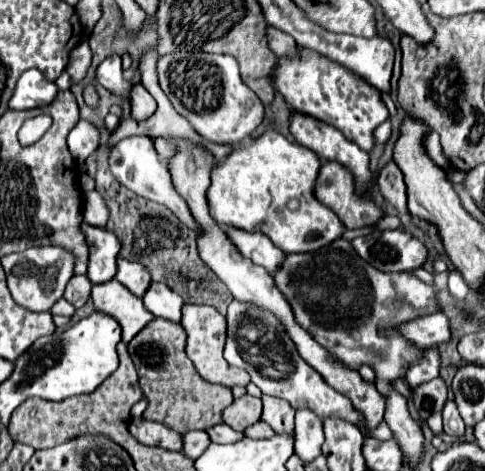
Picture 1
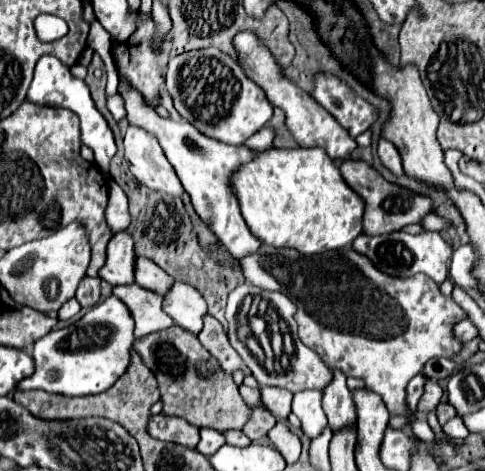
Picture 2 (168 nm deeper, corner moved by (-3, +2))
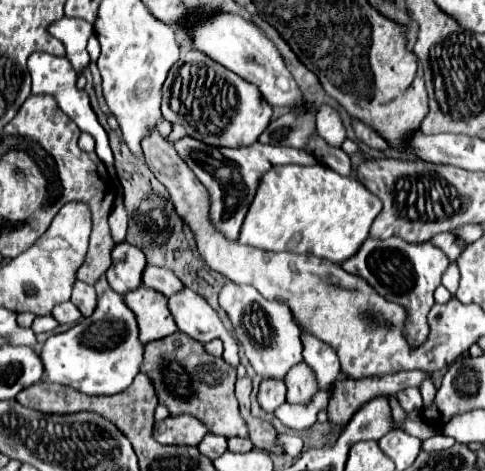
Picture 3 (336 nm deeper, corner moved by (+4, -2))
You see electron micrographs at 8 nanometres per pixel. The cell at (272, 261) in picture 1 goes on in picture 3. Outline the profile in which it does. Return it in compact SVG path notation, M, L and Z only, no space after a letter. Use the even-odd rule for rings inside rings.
M185 136L183 140L175 142L177 152L185 162L189 162L189 168L201 178L205 188L211 194L211 222L217 226L219 232L223 232L227 238L237 238L243 218L253 202L253 196L257 192L257 186L265 172L269 172L273 166L283 164L301 164L311 166L317 164L317 158L313 154L307 154L305 150L287 148L287 146L267 146L261 142L251 144L249 148L215 148L205 142L197 142L195 138ZM219 168L227 168L227 180L219 180Z

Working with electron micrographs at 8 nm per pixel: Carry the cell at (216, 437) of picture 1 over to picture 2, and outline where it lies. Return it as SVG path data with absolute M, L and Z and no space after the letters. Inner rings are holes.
M226 430L224 438L232 446L248 446L248 444L252 444L252 440L242 430Z

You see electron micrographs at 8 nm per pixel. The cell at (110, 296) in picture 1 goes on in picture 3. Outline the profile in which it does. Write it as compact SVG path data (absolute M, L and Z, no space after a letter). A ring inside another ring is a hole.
M141 284L137 290L131 290L125 294L125 302L137 316L139 336L143 344L161 340L177 332L177 324L167 308L165 294L159 294L157 290Z

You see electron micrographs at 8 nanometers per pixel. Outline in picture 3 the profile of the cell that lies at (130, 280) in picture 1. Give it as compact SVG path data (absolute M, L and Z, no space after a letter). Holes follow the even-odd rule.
M147 266L145 268L145 278L143 284L149 288L155 288L157 292L165 296L173 296L179 290L183 290L183 282L167 268L157 268L157 266Z

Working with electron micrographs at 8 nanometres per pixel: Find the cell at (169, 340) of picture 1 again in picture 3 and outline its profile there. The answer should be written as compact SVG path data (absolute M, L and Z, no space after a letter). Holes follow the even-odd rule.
M175 332L145 346L145 362L141 372L149 376L155 386L157 398L169 408L173 416L191 414L205 422L209 432L231 438L247 436L247 424L239 414L239 402L235 398L237 368L223 358L207 354L205 346L183 332Z

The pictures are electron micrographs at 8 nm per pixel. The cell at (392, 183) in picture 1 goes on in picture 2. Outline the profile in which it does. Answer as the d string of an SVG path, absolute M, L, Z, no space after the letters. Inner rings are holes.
M380 138L378 142L378 156L382 160L382 164L396 176L402 176L404 170L402 170L402 160L400 160L400 154L396 150L396 146L392 146L388 140Z

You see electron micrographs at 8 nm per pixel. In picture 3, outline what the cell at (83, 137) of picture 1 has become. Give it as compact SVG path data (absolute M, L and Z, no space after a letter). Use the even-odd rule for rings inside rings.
M33 52L27 60L27 66L29 66L29 74L33 78L33 94L53 94L55 100L59 102L61 110L79 126L79 130L83 130L83 132L87 132L95 138L95 152L101 158L101 162L105 166L111 166L113 164L113 152L109 148L107 132L103 130L103 126L99 124L99 120L93 112L87 92L77 90L77 86L75 86L77 74L75 74L71 62L65 56L53 56L53 54L47 54L47 52Z

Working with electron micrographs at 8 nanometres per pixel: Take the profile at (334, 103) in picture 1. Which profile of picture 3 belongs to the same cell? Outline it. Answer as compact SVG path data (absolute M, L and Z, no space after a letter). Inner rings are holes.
M319 106L317 112L317 134L329 146L341 146L345 140L345 128L341 124L339 114L331 106Z

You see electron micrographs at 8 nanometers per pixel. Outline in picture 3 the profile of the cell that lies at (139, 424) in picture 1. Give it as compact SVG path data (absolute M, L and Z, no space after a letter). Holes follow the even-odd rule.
M169 416L155 424L153 438L161 444L197 446L207 432L207 426L193 416Z

